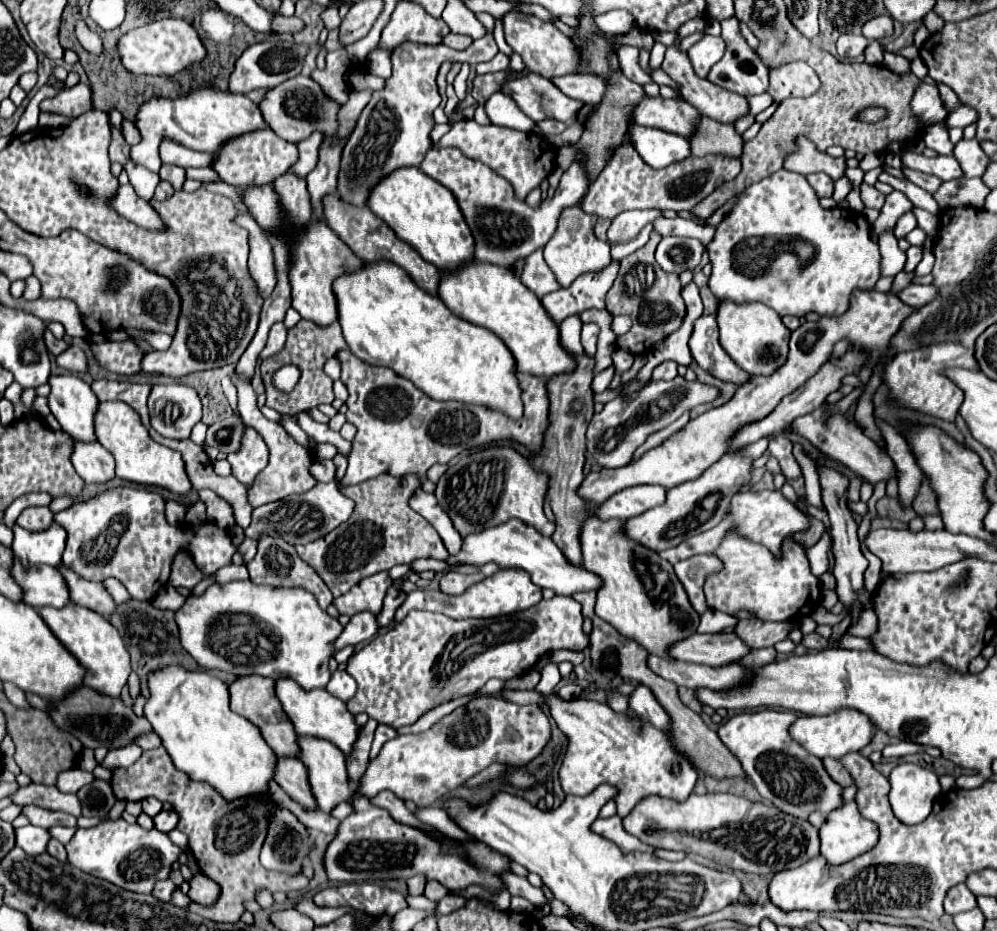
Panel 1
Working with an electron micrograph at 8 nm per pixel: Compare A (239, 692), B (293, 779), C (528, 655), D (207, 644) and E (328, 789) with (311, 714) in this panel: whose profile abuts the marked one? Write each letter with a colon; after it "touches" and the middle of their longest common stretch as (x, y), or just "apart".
A: touches (284, 710)
B: apart
C: touches (349, 710)
D: touches (298, 684)
E: touches (326, 740)

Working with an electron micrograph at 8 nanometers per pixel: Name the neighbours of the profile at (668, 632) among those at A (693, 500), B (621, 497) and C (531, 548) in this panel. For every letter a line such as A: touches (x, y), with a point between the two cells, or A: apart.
A: touches (635, 541)
B: touches (605, 519)
C: touches (595, 574)

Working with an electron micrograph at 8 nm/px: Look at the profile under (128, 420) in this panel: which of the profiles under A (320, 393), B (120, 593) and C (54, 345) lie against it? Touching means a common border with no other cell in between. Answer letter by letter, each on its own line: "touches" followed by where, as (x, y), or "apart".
A: apart
B: apart
C: apart

